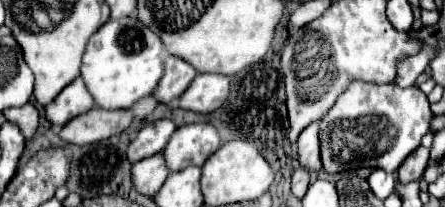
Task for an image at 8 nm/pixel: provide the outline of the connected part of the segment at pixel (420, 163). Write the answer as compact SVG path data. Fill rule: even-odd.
M419 146L411 156L405 158L401 168L397 170L399 182L421 182L427 164L429 164L429 150L425 146Z

